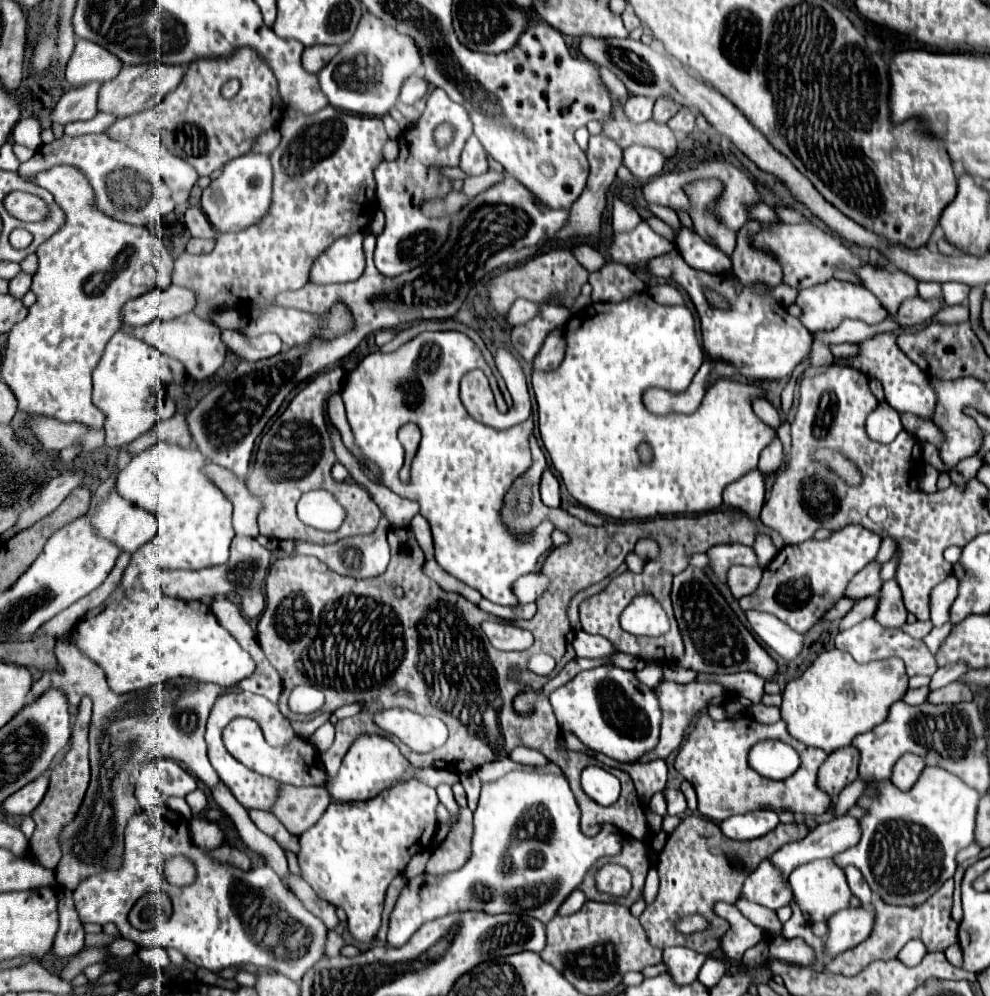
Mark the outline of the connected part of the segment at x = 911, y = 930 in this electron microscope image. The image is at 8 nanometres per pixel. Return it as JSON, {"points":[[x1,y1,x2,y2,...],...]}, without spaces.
{"points":[[948,879,928,901,924,901,920,905,900,907,900,905,888,905,884,901,876,901,874,903,876,925,874,925,872,935,866,941,862,941,860,945,826,961,826,971,840,973,840,975,856,975,856,973,860,973,860,969,868,967,872,961,894,959,898,955,898,951,910,939,920,939,928,951,946,951,950,945,956,945,958,943,958,923,950,917,952,893,954,893,954,881]]}

